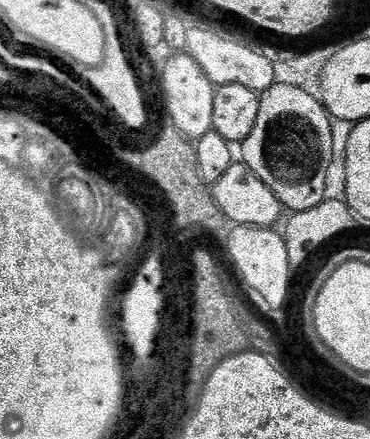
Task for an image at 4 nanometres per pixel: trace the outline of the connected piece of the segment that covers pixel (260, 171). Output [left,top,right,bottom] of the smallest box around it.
[242,82,333,214]

